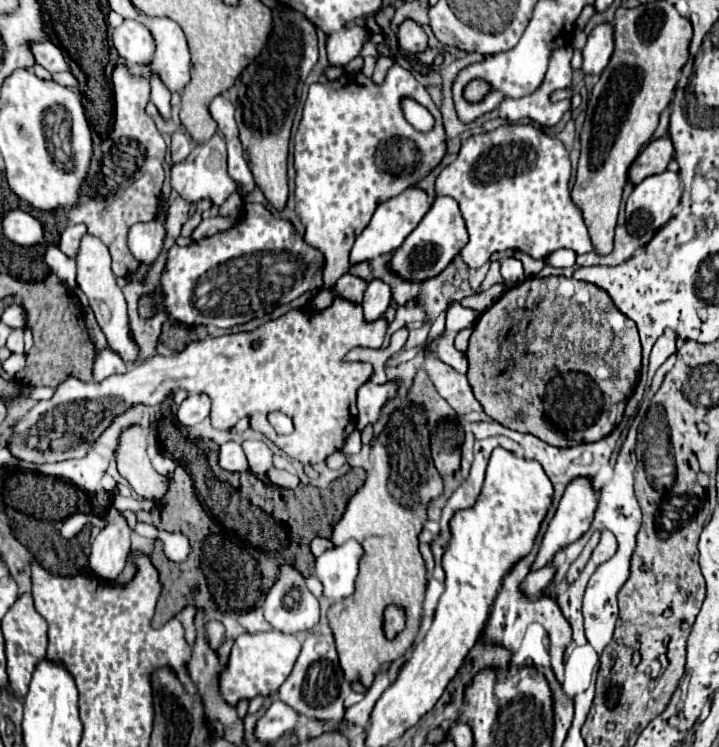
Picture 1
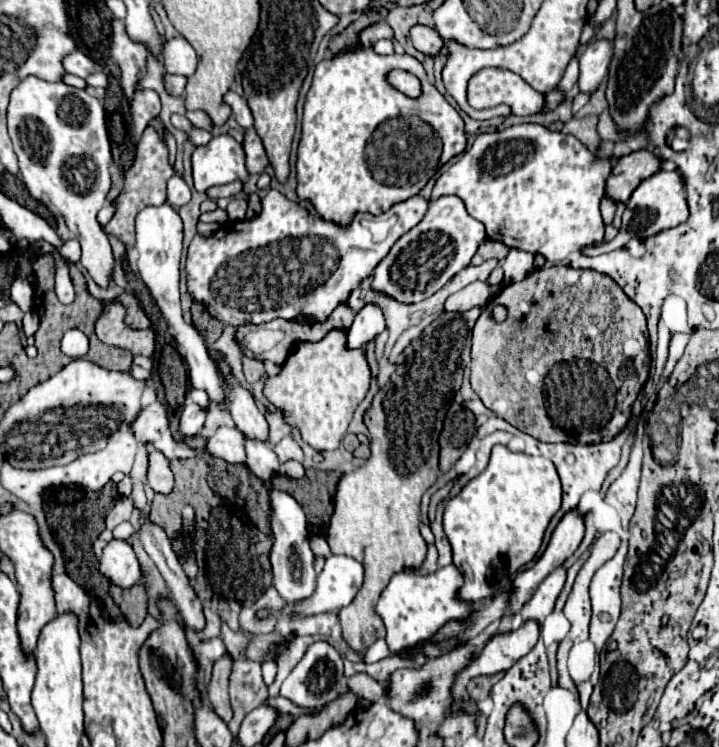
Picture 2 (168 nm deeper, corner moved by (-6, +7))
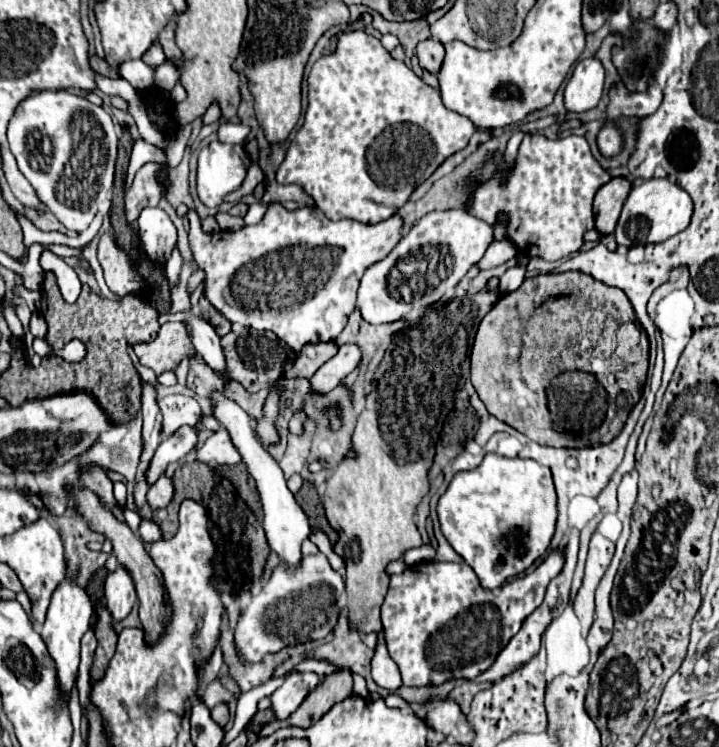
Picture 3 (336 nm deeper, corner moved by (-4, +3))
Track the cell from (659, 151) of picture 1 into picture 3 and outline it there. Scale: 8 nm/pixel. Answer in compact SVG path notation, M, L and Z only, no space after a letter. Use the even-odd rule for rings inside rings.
M611 179L607 185L603 185L593 203L593 215L595 215L595 229L601 235L609 235L615 229L615 223L619 219L621 207L629 195L629 181L627 179Z

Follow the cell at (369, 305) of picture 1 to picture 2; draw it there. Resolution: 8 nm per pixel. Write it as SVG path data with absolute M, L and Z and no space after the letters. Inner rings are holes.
M367 303L355 317L353 325L347 331L347 345L349 347L363 347L369 343L375 335L383 333L385 329L385 315L381 307L375 307L375 303Z

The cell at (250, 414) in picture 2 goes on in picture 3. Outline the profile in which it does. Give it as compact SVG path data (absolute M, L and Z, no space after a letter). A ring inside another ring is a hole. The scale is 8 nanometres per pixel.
M193 307L185 309L185 311L175 311L175 313L161 313L159 315L159 323L169 323L169 321L181 321L187 325L187 331L191 335L191 341L197 349L197 353L203 355L205 363L217 373L217 377L221 377L221 381L225 385L229 385L229 381L225 379L225 357L223 357L223 349L219 343L219 335L215 333L213 325L201 315L197 313Z

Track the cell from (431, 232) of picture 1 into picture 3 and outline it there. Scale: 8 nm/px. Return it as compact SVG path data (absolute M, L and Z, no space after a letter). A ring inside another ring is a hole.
M447 209L427 213L383 261L373 263L365 271L357 291L357 309L371 325L407 319L409 315L423 311L447 291L455 289L467 269L483 257L491 241L491 225L467 211Z

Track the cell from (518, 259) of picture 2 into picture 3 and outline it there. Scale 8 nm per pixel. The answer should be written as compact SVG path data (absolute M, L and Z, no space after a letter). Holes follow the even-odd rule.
M523 267L507 269L505 275L501 275L501 279L499 279L499 293L505 295L505 293L511 293L511 291L519 289L523 279L525 279L525 269Z

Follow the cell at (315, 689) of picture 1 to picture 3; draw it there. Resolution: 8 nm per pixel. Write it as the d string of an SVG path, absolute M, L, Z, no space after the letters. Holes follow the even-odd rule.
M291 673L283 681L283 685L275 689L269 697L275 719L287 719L305 701L311 689L319 685L321 679L323 677L319 677L317 673Z

